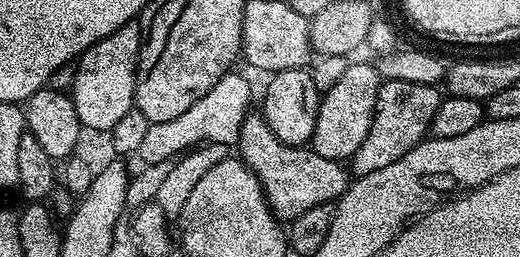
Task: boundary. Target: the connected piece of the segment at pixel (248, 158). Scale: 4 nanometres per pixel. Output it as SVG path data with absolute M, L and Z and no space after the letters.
M250 113L243 121L236 151L242 162L247 163L262 182L270 208L282 221L300 217L300 213L313 209L315 205L334 203L342 198L352 182L351 172L347 168L346 172L339 160L320 157L320 153L306 145L293 147L280 141L280 137L268 129L268 121L264 121L260 113Z

